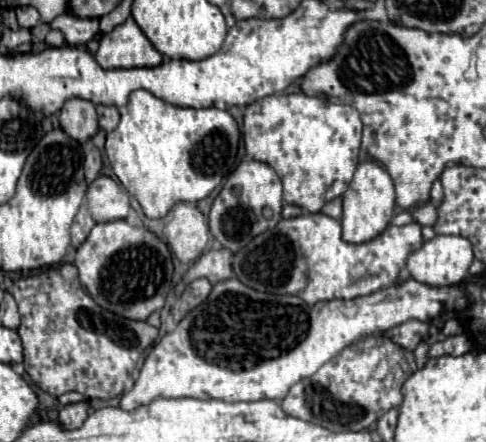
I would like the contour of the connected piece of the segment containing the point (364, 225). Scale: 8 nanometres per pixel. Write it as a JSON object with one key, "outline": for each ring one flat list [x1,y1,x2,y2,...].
{"outline":[[363,161,357,165,357,171,349,183,349,189,343,193,343,239,347,243,365,243,385,231,395,213,395,189,393,181,379,163]]}

